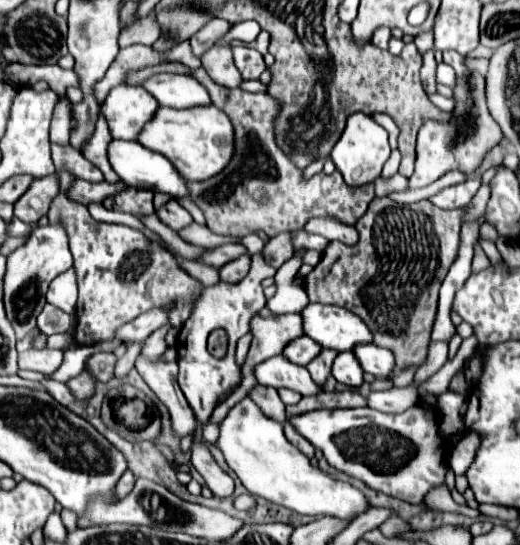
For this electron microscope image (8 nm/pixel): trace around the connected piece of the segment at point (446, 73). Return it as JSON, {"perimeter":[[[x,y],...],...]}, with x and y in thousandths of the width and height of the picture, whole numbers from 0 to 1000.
{"perimeter":[[[848,114],[840,121],[838,149],[844,154],[865,158],[873,165],[877,161],[877,132],[869,128],[867,121]]]}

